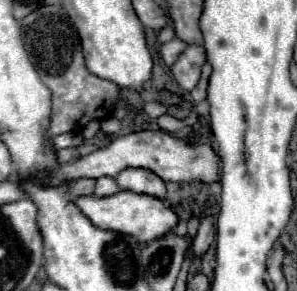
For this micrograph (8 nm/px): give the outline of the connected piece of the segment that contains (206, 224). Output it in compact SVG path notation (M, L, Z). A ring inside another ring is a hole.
M205 216L201 220L201 226L199 226L199 232L193 240L193 248L191 248L191 258L197 258L197 256L203 256L209 248L209 244L213 242L215 238L215 230L213 230L213 218L211 216Z

